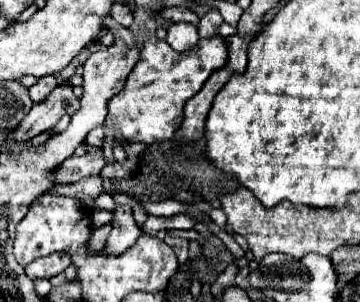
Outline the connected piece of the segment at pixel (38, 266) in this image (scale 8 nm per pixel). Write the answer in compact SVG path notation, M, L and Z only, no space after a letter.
M51 254L47 258L37 258L29 266L25 266L25 274L31 280L39 280L39 278L49 280L49 278L61 274L67 266L71 266L69 254Z

